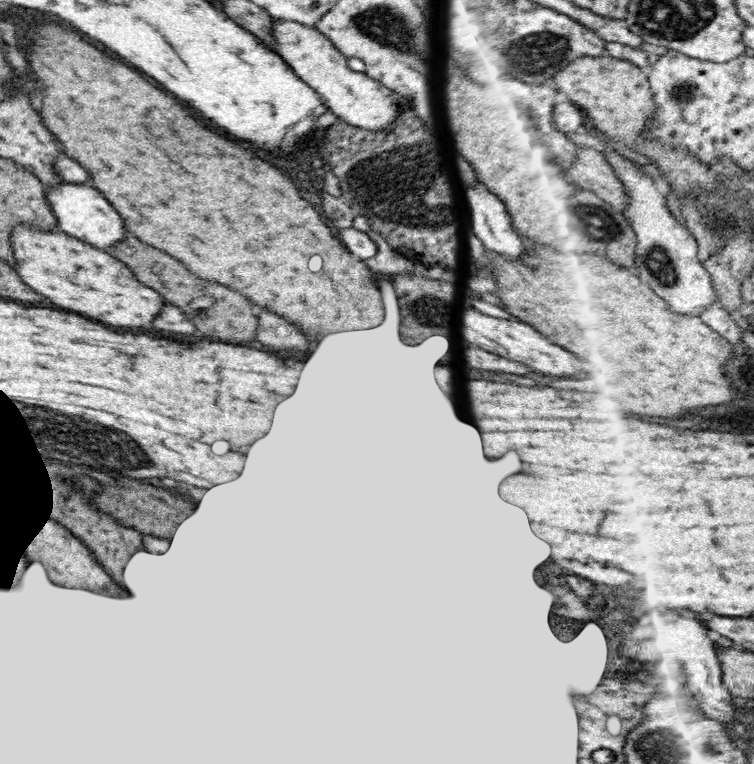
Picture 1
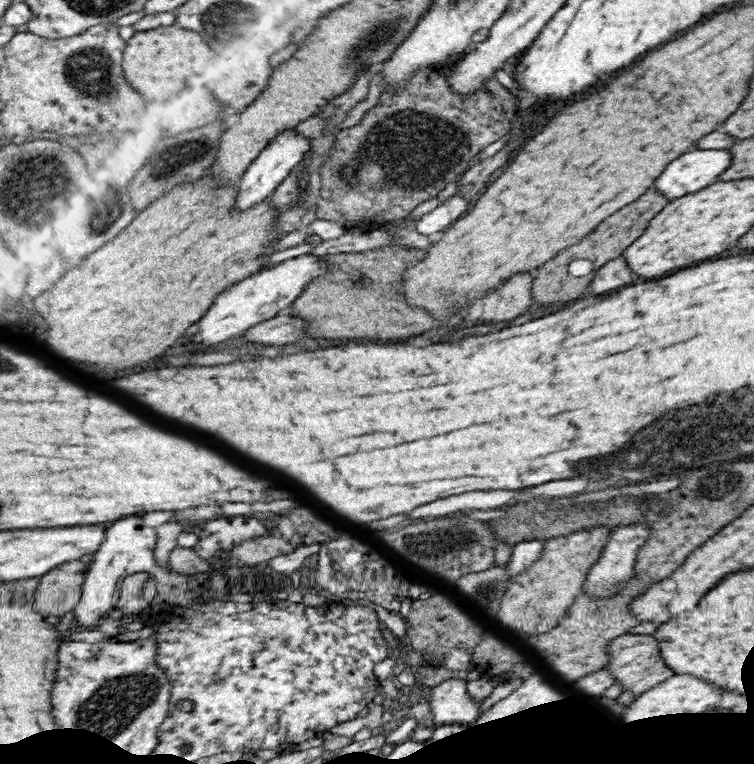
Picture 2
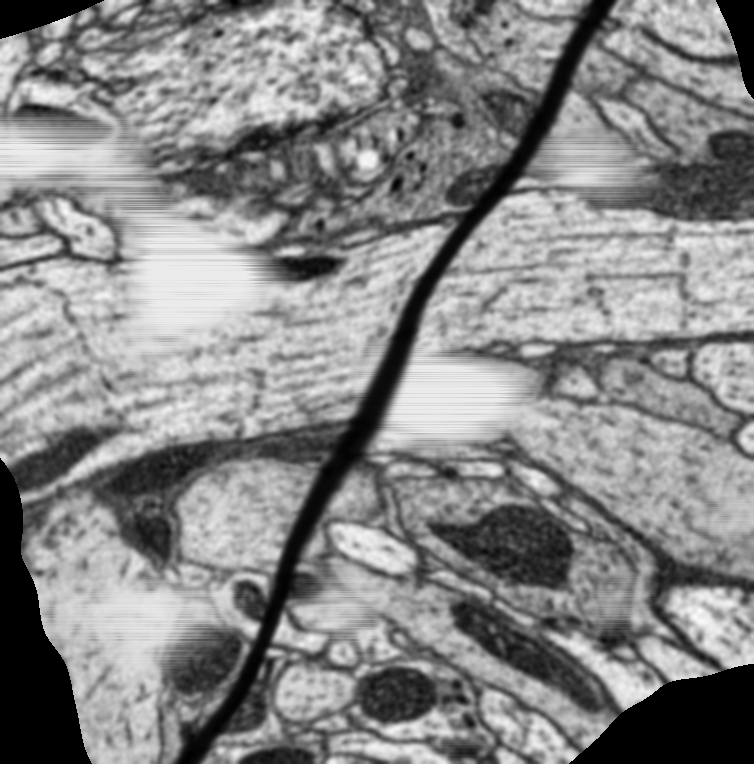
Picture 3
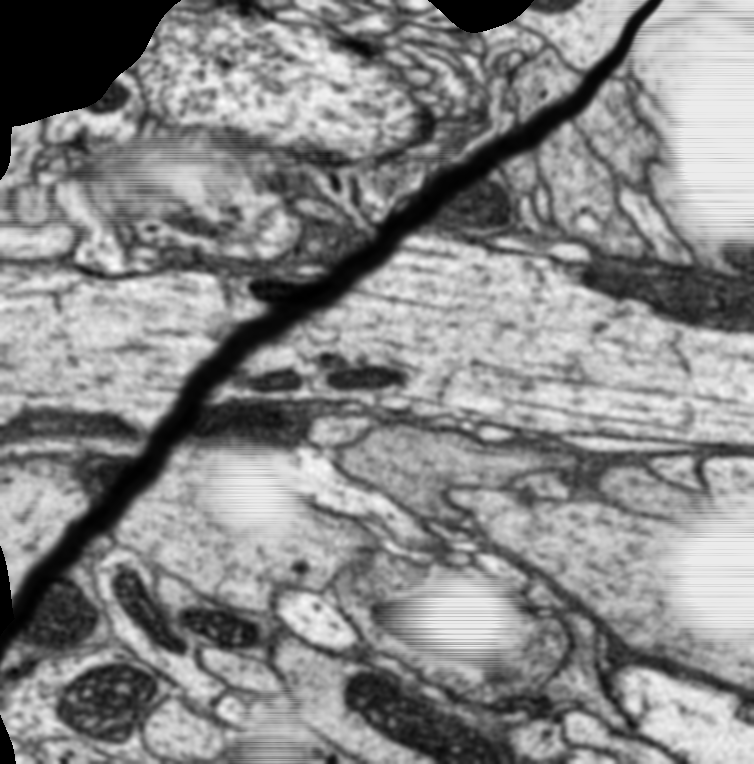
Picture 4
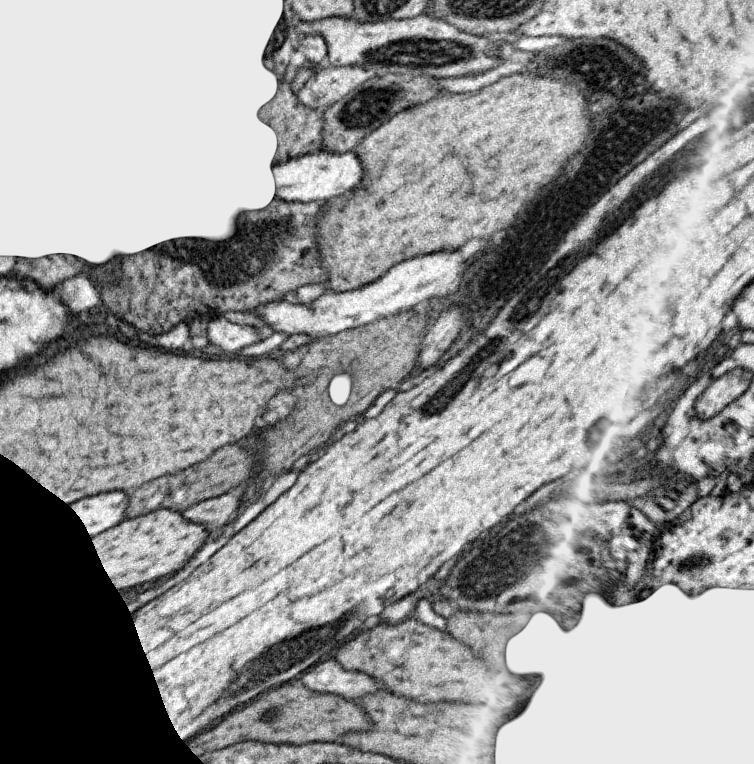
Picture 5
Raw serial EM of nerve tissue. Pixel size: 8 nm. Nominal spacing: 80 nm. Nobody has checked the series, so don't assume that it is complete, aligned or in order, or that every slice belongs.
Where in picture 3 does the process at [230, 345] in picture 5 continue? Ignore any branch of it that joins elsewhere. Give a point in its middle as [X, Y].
[544, 482]

